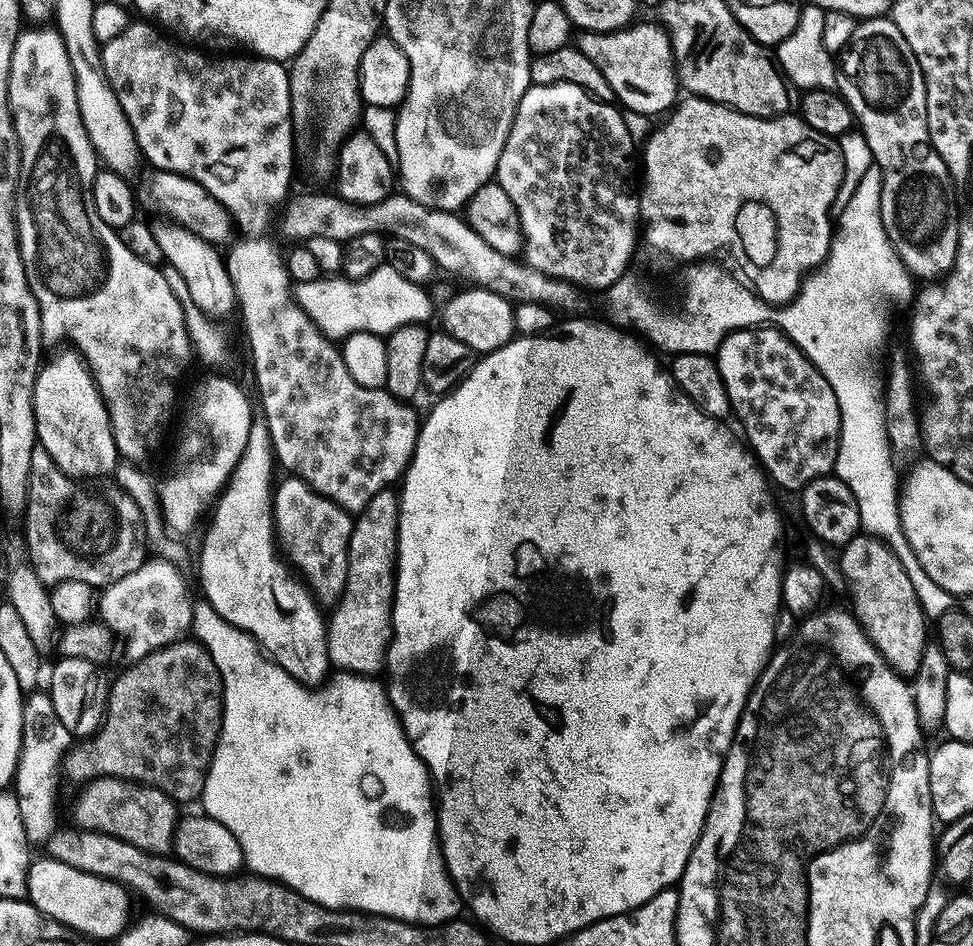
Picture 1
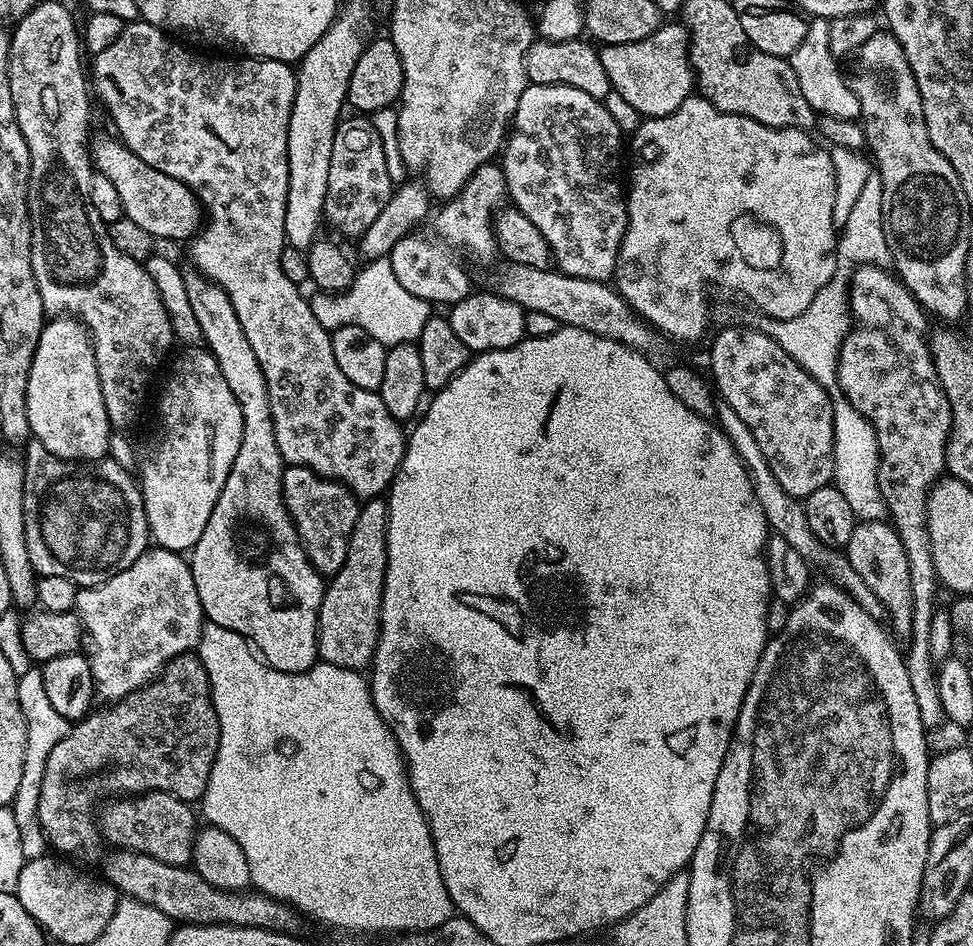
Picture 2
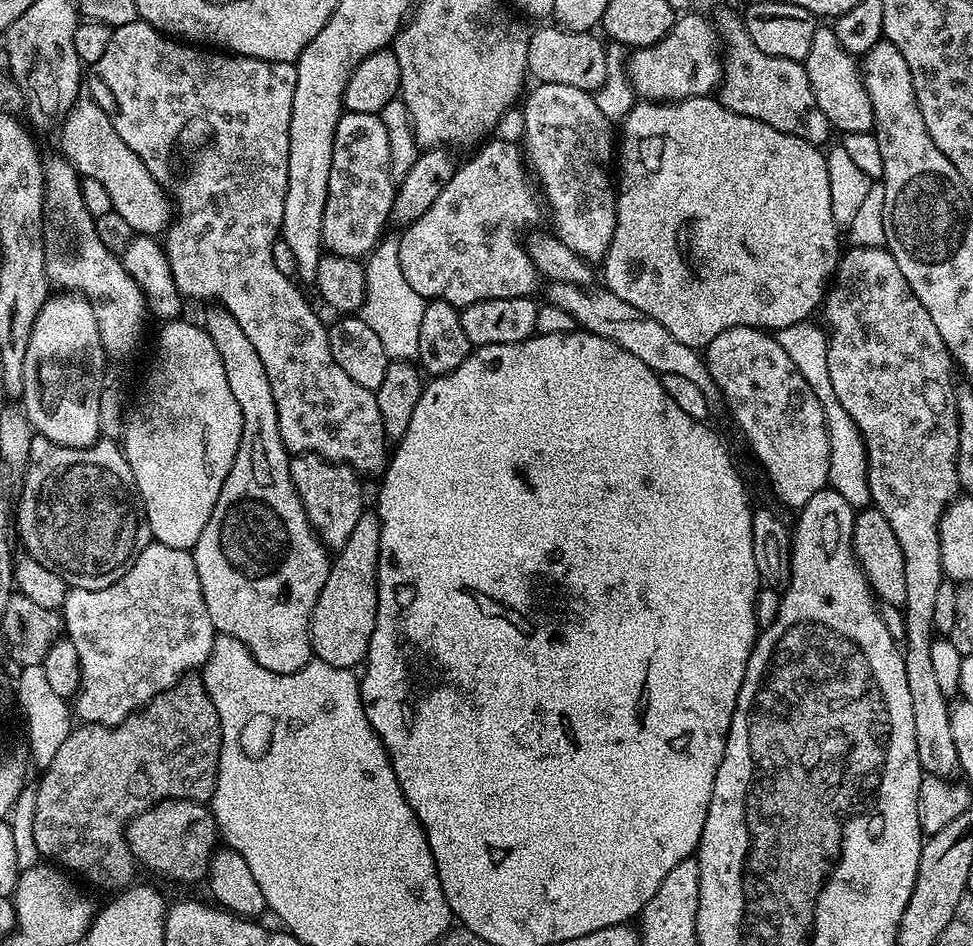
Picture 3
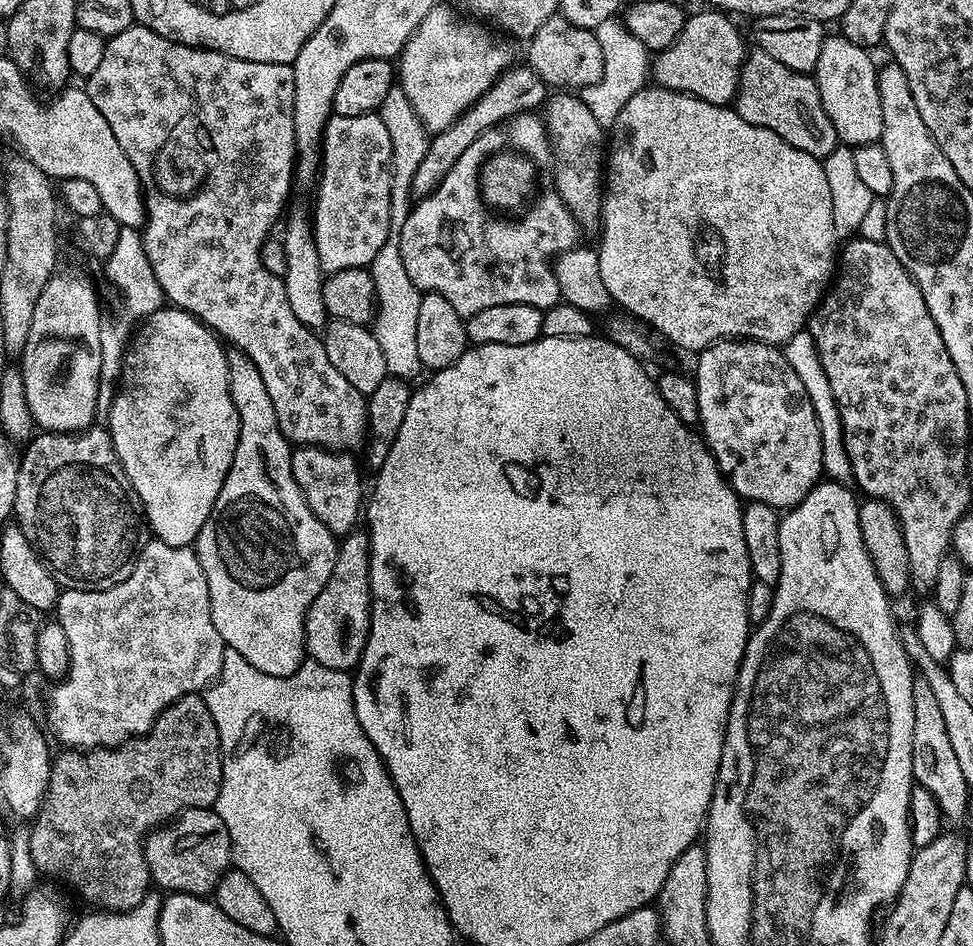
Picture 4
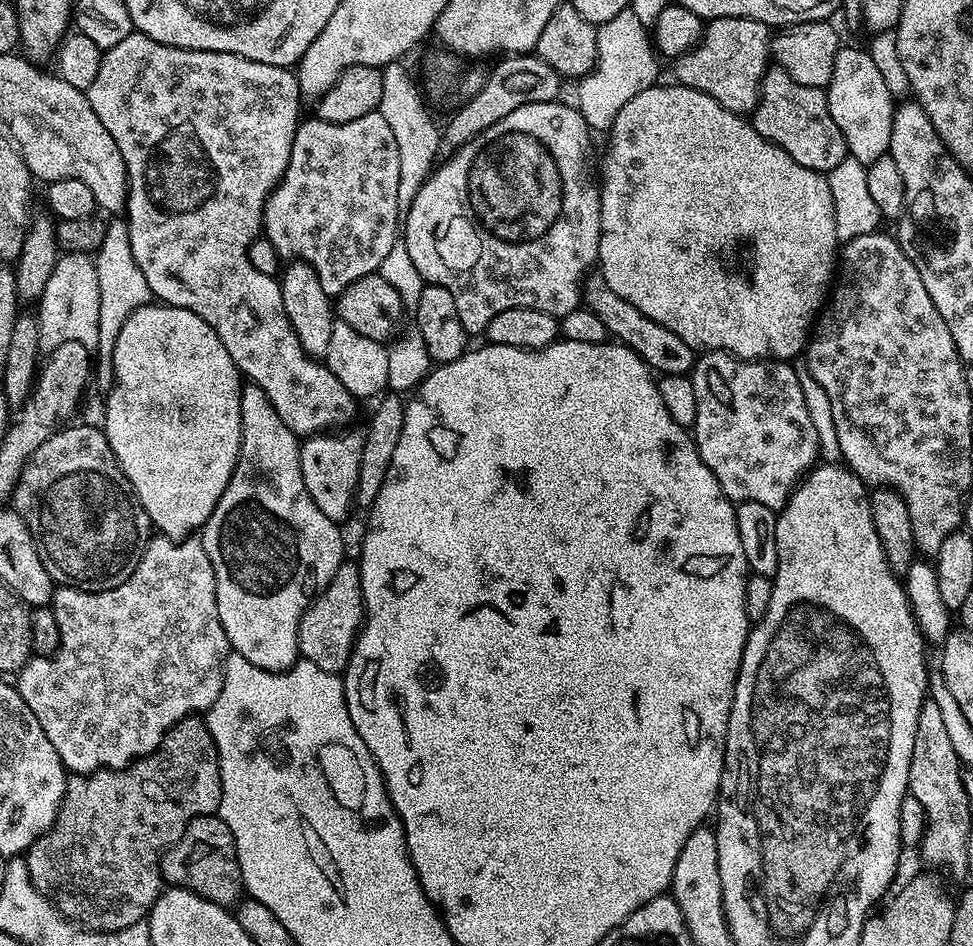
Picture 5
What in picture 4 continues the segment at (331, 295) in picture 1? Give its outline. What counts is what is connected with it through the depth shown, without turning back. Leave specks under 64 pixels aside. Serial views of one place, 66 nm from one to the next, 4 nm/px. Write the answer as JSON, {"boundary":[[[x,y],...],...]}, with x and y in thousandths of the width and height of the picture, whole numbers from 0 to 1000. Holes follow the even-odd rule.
{"boundary":[[[400,252],[388,264],[388,268],[383,273],[380,280],[382,297],[386,303],[385,333],[391,338],[390,350],[396,356],[404,355],[407,359],[392,358],[393,374],[397,374],[397,387],[400,397],[410,397],[412,400],[424,400],[434,393],[434,386],[430,378],[430,362],[423,357],[428,354],[430,345],[430,319],[433,315],[433,308],[421,298],[421,290],[417,290],[417,281],[413,281],[413,264],[411,255],[407,252]]]}

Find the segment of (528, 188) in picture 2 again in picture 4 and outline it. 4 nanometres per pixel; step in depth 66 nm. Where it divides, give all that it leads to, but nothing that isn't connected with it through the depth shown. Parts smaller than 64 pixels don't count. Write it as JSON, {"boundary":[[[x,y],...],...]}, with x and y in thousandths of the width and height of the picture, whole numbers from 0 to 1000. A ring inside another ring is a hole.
{"boundary":[[[592,99],[567,101],[558,111],[557,126],[567,158],[573,205],[597,242],[612,242],[619,233],[619,191],[623,186],[622,136],[610,129],[610,121],[606,121]]]}

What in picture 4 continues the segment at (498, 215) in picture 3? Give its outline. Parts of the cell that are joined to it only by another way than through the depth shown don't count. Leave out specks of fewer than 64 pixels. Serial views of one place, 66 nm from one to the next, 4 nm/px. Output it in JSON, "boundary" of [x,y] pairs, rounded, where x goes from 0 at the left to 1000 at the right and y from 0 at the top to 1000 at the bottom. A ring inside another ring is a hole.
{"boundary":[[[551,121],[530,122],[516,137],[506,134],[484,151],[444,206],[427,212],[423,225],[409,237],[413,281],[417,281],[421,298],[433,310],[454,311],[478,336],[499,323],[540,321],[558,328],[577,320],[565,276],[594,258],[594,238],[571,200],[567,158],[558,126]]]}

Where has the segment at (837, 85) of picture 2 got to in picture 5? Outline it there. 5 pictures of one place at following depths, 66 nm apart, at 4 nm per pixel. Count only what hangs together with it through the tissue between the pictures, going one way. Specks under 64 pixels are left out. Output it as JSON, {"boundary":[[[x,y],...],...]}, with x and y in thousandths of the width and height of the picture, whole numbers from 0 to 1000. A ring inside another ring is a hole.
{"boundary":[[[860,50],[855,60],[849,92],[853,125],[867,147],[867,155],[877,166],[895,171],[910,164],[915,150],[919,104],[911,91],[898,61],[887,51]]]}

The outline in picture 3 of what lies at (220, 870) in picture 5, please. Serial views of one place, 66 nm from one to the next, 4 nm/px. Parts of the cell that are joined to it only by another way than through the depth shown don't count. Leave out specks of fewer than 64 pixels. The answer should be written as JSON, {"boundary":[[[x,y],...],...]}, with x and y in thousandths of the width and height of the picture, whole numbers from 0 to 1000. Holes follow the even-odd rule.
{"boundary":[[[169,846],[139,863],[132,870],[129,883],[141,914],[149,913],[162,925],[185,934],[209,931],[218,903],[224,896],[224,876],[218,855],[205,846]]]}

